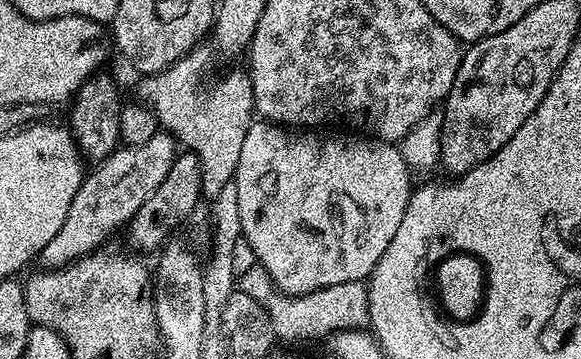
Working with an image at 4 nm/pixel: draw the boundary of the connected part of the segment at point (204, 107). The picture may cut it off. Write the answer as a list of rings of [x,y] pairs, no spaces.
[[[200,45],[172,67],[155,75],[142,76],[138,80],[137,99],[159,118],[160,128],[166,134],[198,155],[203,167],[203,195],[213,201],[221,189],[234,180],[237,161],[241,157],[241,144],[257,112],[251,76],[246,70],[227,71],[220,79],[206,83],[207,74],[211,71],[211,55],[210,46]]]

